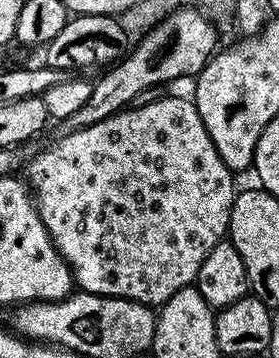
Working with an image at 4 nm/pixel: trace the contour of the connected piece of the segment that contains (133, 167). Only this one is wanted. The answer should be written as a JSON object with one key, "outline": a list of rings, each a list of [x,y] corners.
{"outline":[[[166,96],[163,100],[161,98],[155,98],[150,105],[140,106],[139,108],[127,106],[121,111],[113,113],[110,117],[104,118],[103,121],[96,122],[95,125],[85,126],[84,129],[77,129],[74,133],[59,135],[57,139],[52,141],[47,148],[40,149],[35,156],[33,153],[29,157],[28,163],[24,168],[24,173],[26,172],[24,180],[34,197],[35,204],[38,206],[38,213],[54,243],[54,249],[58,252],[59,256],[63,256],[66,259],[66,265],[70,267],[75,285],[81,291],[91,292],[97,296],[115,296],[121,300],[131,300],[132,302],[140,302],[141,304],[151,306],[160,306],[164,302],[168,302],[168,298],[172,298],[172,294],[176,294],[176,290],[191,287],[197,281],[198,271],[204,262],[204,258],[208,258],[208,254],[212,252],[212,246],[216,246],[221,240],[227,239],[230,230],[230,215],[232,214],[232,206],[234,205],[234,197],[236,195],[236,187],[234,188],[234,180],[236,180],[235,173],[231,172],[229,166],[224,162],[224,158],[220,158],[220,154],[216,154],[216,146],[212,146],[212,138],[208,138],[208,130],[204,130],[204,122],[200,122],[200,114],[196,110],[193,99],[186,97],[185,100],[182,96]]]}

